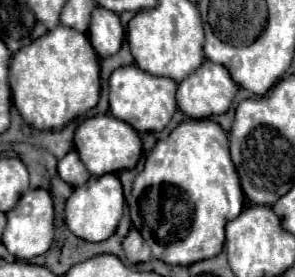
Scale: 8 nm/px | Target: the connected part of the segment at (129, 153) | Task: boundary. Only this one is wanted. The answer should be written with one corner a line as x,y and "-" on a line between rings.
97,115
85,119
77,127
75,149
87,171
99,177
107,173
119,173
123,169
133,169
141,157
141,139
135,129
131,129
131,125
123,125
123,121
115,121
111,115

